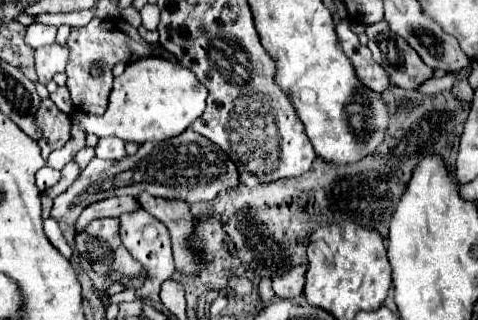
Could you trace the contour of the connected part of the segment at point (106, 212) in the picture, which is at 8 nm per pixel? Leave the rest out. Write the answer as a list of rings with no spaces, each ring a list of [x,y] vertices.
[[[130,195],[128,197],[110,197],[110,199],[104,199],[104,201],[92,203],[92,205],[88,205],[88,209],[84,209],[80,219],[76,221],[76,233],[80,229],[84,229],[84,225],[88,225],[94,219],[120,217],[120,215],[136,211],[136,209],[142,209],[142,205],[136,197],[130,197]]]

